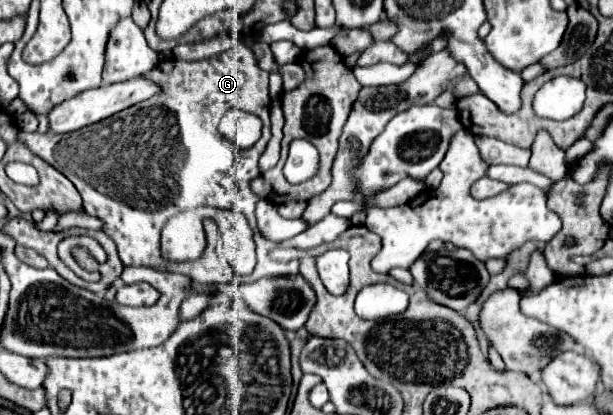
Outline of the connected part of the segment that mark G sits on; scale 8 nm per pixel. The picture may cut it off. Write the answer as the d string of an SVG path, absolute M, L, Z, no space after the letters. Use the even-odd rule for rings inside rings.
M235 40L235 46L227 52L211 56L207 60L197 62L183 62L183 60L163 60L153 72L145 74L151 80L157 80L163 88L161 94L127 108L125 112L117 112L89 128L81 128L77 132L67 134L41 134L41 132L17 132L17 140L25 144L33 154L41 156L47 164L57 168L63 176L67 176L77 192L83 198L83 210L89 216L95 216L103 222L101 230L115 242L117 254L125 266L153 266L159 270L181 272L189 276L197 284L223 284L233 282L233 274L229 274L229 266L221 264L215 252L215 242L211 242L211 220L203 220L205 234L207 234L207 248L203 256L195 262L169 262L162 258L159 252L159 234L163 224L177 212L195 208L195 206L221 206L229 210L245 212L257 240L257 266L249 276L249 282L259 278L277 278L277 276L291 276L297 274L299 262L291 260L287 264L279 264L269 258L269 252L279 244L265 240L255 222L255 206L261 200L249 182L261 172L257 162L263 154L269 138L271 138L271 122L269 108L272 103L269 98L269 74L257 66L257 58L251 50L251 40ZM229 108L237 108L243 112L257 114L263 120L263 136L251 150L231 148L229 140L221 136L217 130L219 120ZM251 152L253 158L239 158Z

